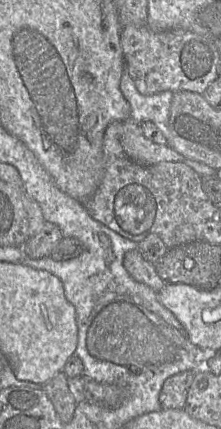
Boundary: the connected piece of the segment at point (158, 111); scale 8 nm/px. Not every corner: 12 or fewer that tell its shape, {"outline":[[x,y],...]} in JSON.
{"outline":[[125,66],[120,91],[131,118],[150,121],[167,143],[173,92],[138,92]]}

